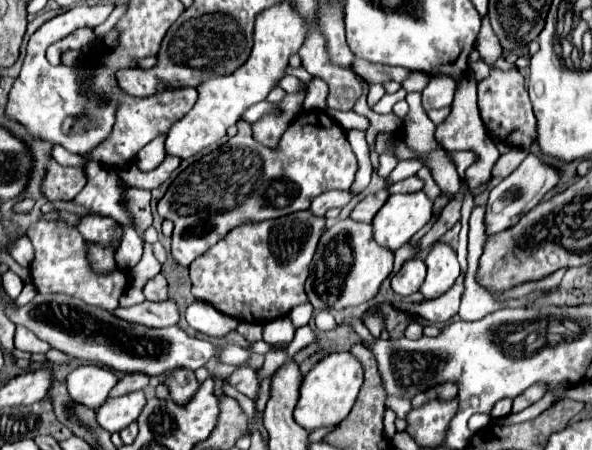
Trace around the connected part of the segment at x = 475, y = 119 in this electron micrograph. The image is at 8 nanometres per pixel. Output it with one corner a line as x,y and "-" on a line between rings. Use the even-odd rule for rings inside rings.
473,76
465,78
459,84
459,90
455,92
455,100
451,104
451,114
445,122
441,122
435,130
435,138
439,144
443,144
443,150
469,150
477,156
477,160
467,168
467,186
477,188
485,184
491,178
491,168
495,166
495,160
499,160
499,152
491,138
487,136
487,128
483,128
483,120
477,110
477,82

